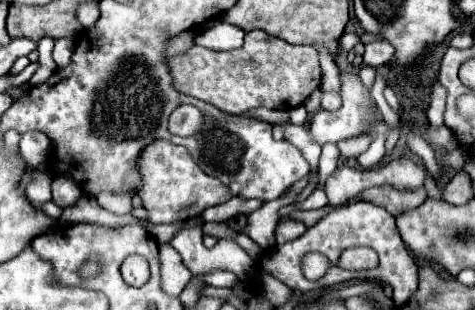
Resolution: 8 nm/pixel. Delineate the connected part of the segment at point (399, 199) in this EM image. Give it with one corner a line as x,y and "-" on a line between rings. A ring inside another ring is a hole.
376,186
376,188
366,188
358,194
362,202
370,202
376,206
386,208
392,216
400,216
406,210
418,208
426,200
426,190
416,188
416,190
398,190
394,186
-
402,210
402,212
400,212

